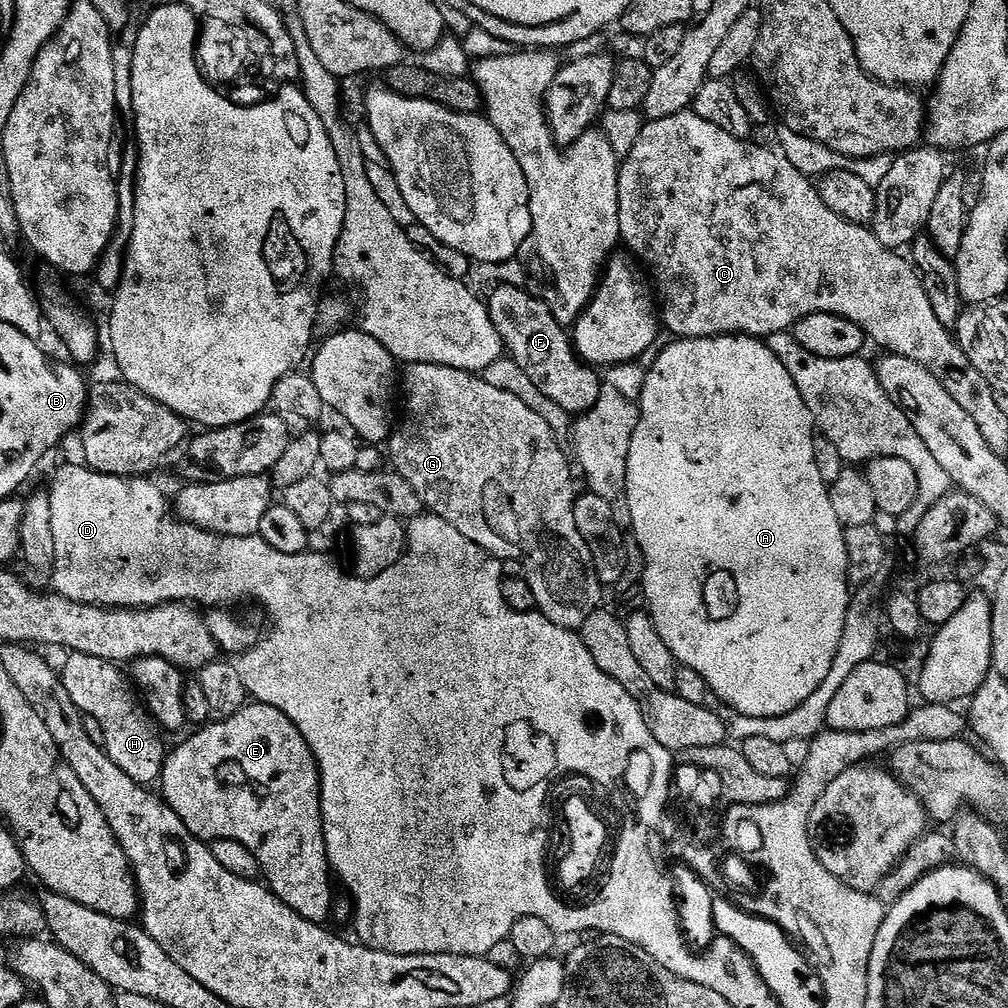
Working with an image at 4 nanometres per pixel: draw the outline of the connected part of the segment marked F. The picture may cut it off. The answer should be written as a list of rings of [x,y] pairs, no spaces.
[[[501,283],[491,289],[487,297],[488,313],[498,330],[507,355],[522,366],[530,379],[546,397],[558,402],[571,414],[583,414],[599,402],[602,376],[595,367],[585,363],[573,344],[569,329],[552,313],[552,307],[539,295],[531,296],[512,284]]]

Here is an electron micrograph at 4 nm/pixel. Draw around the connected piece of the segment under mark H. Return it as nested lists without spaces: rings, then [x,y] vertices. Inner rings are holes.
[[[73,652],[67,658],[69,660],[65,662],[64,668],[62,667],[66,690],[89,721],[97,720],[100,723],[102,747],[114,762],[114,766],[118,766],[118,770],[126,770],[126,774],[130,774],[134,782],[145,786],[155,785],[164,775],[165,737],[144,707],[131,679],[125,673],[123,676],[116,669],[119,667],[110,660],[94,658],[81,652]]]

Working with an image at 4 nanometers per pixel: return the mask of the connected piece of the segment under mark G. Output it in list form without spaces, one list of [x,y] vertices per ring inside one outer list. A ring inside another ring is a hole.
[[[410,364],[407,365],[406,371],[408,371],[408,413],[405,414],[404,421],[401,424],[399,421],[398,427],[393,431],[386,444],[387,451],[390,453],[391,467],[402,478],[406,478],[406,482],[410,482],[410,486],[414,486],[414,490],[420,495],[421,505],[429,513],[441,516],[446,522],[450,522],[463,536],[470,538],[470,542],[474,542],[481,550],[490,556],[496,557],[497,560],[501,562],[520,560],[521,566],[524,567],[522,575],[534,592],[537,609],[546,618],[550,618],[550,622],[554,622],[554,626],[562,626],[573,630],[583,629],[584,623],[595,612],[601,611],[603,604],[600,603],[604,600],[606,588],[605,585],[601,584],[598,574],[594,570],[590,546],[583,534],[580,533],[578,522],[576,521],[578,491],[576,492],[576,484],[572,481],[573,465],[570,463],[570,460],[570,465],[568,465],[566,458],[568,456],[560,448],[558,442],[555,441],[555,436],[551,432],[550,426],[546,424],[545,419],[541,415],[530,410],[526,403],[516,398],[514,394],[506,393],[504,390],[496,390],[493,386],[488,386],[481,378],[473,379],[475,381],[472,384],[472,388],[456,388],[458,374],[450,366],[442,366],[441,364]]]

